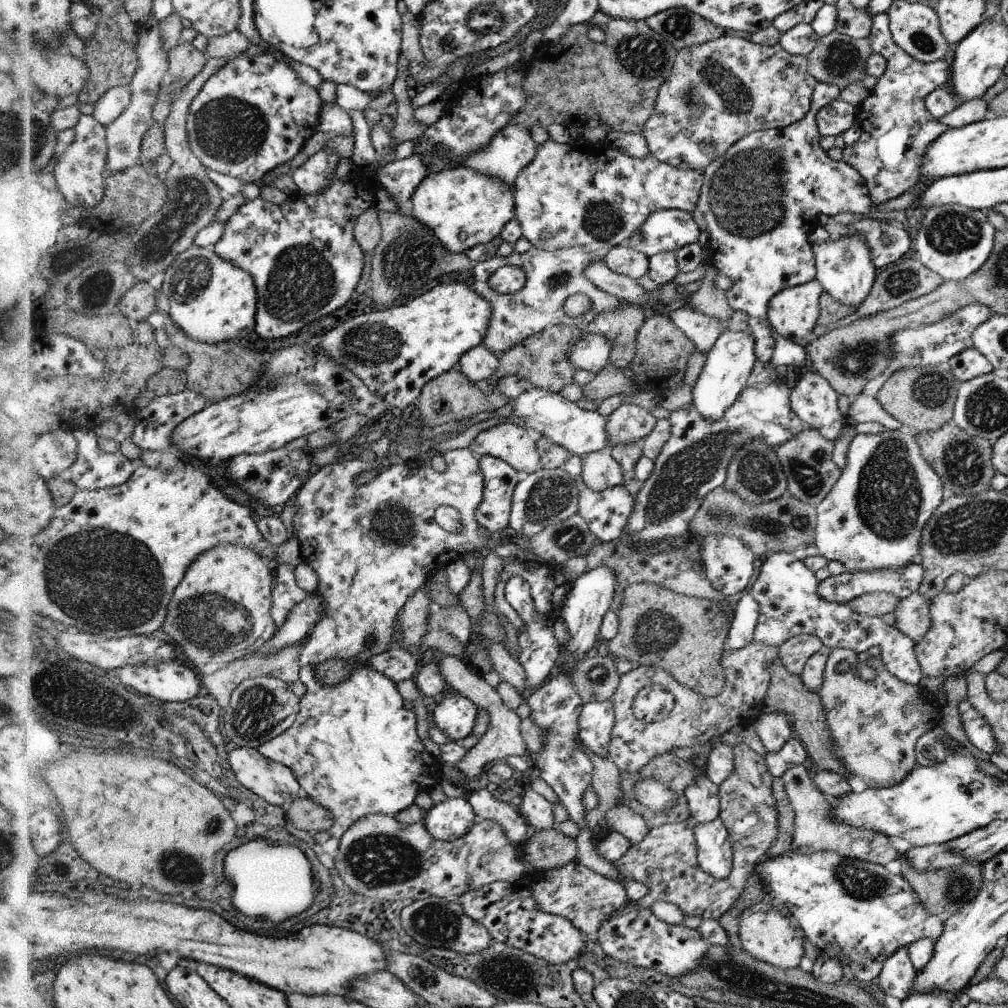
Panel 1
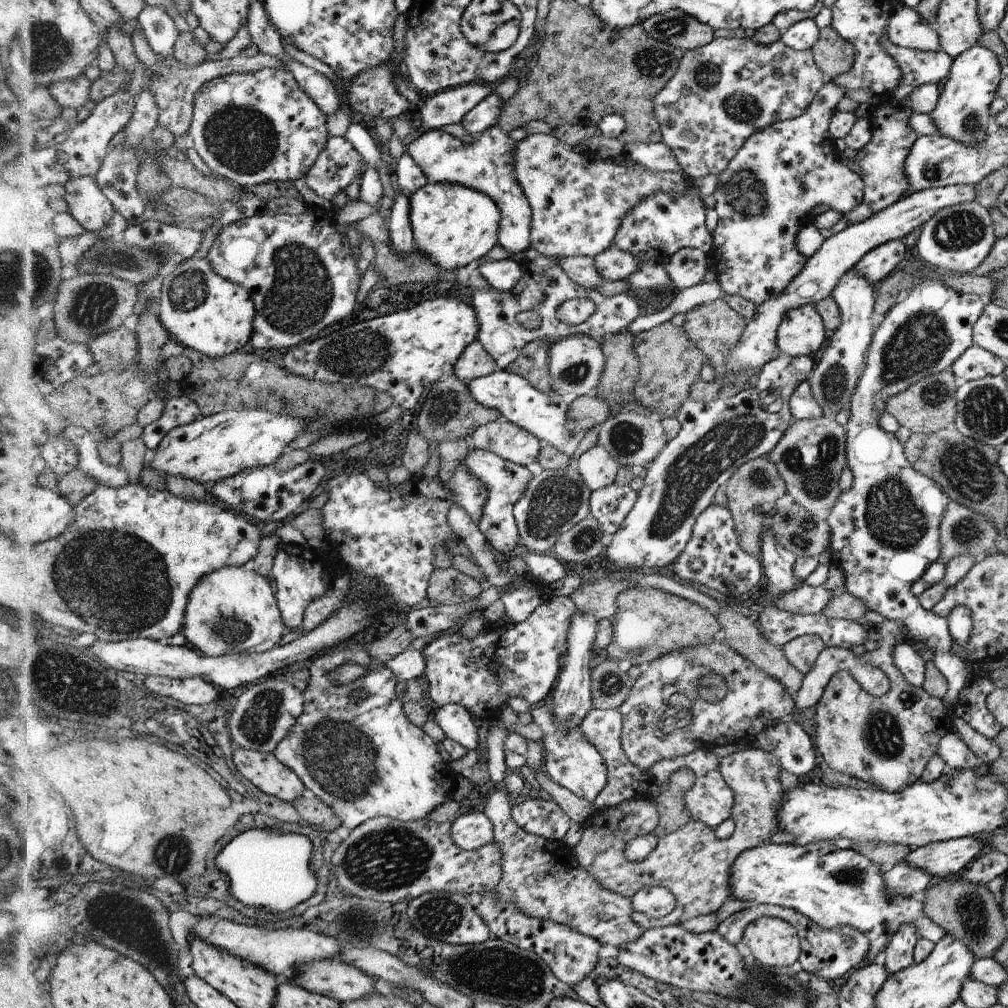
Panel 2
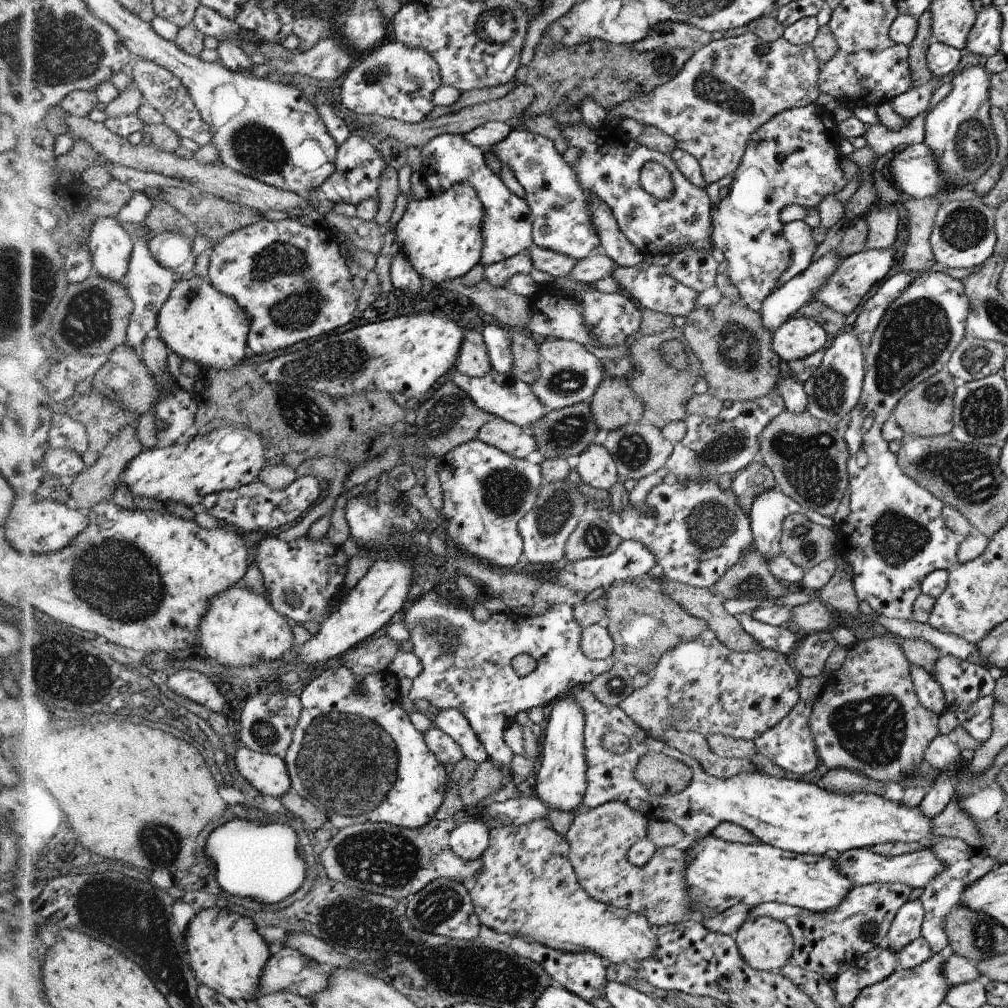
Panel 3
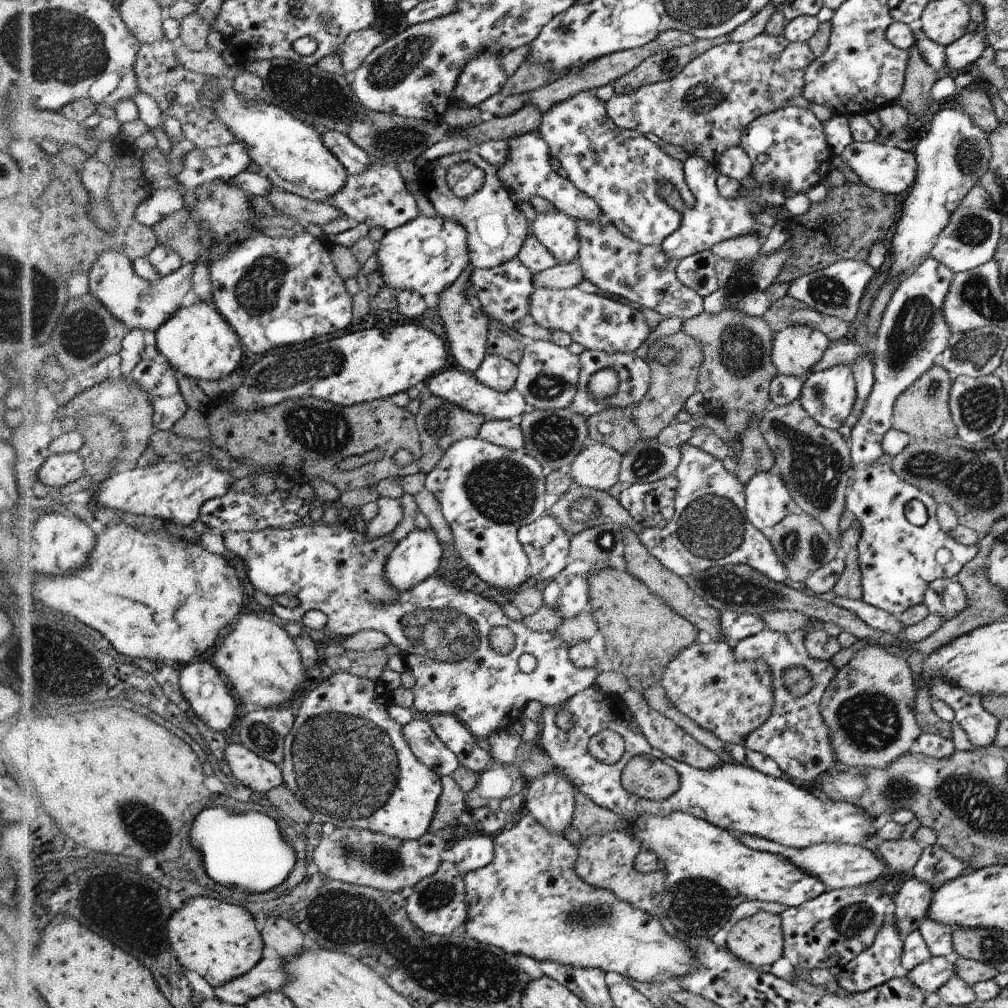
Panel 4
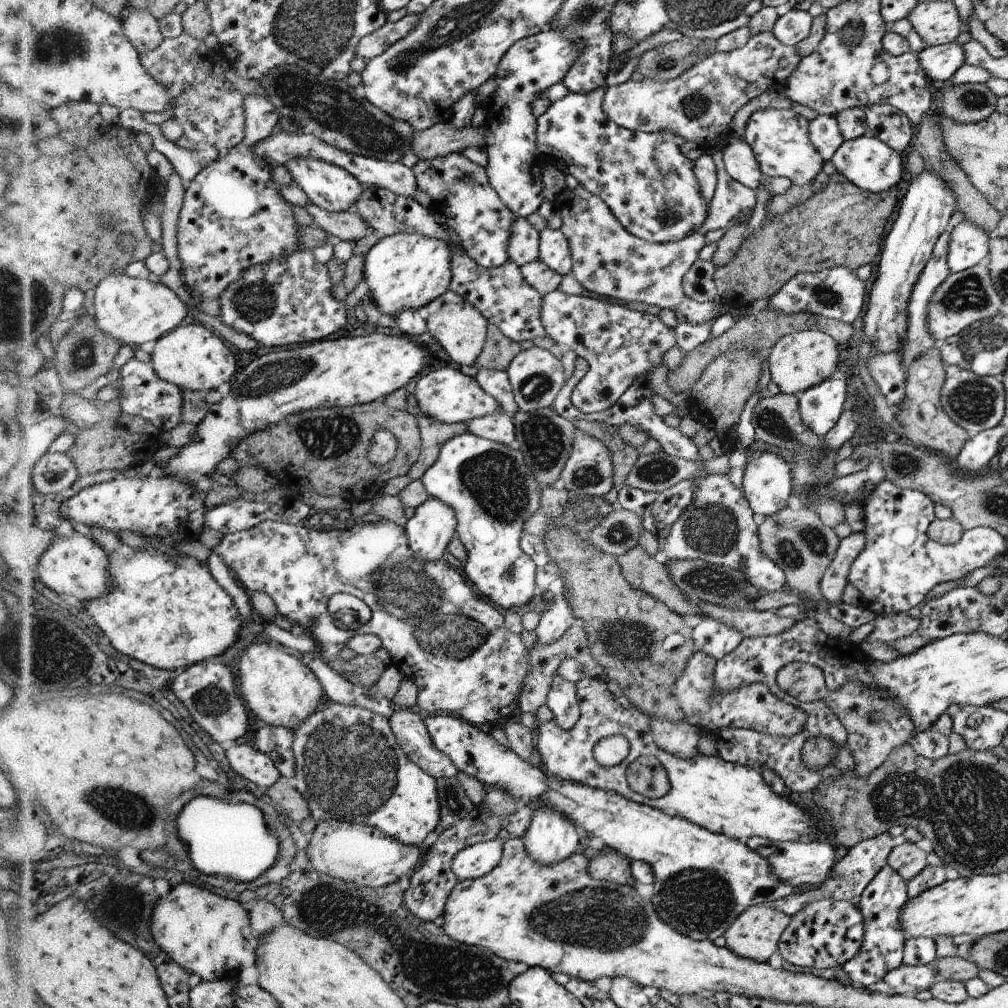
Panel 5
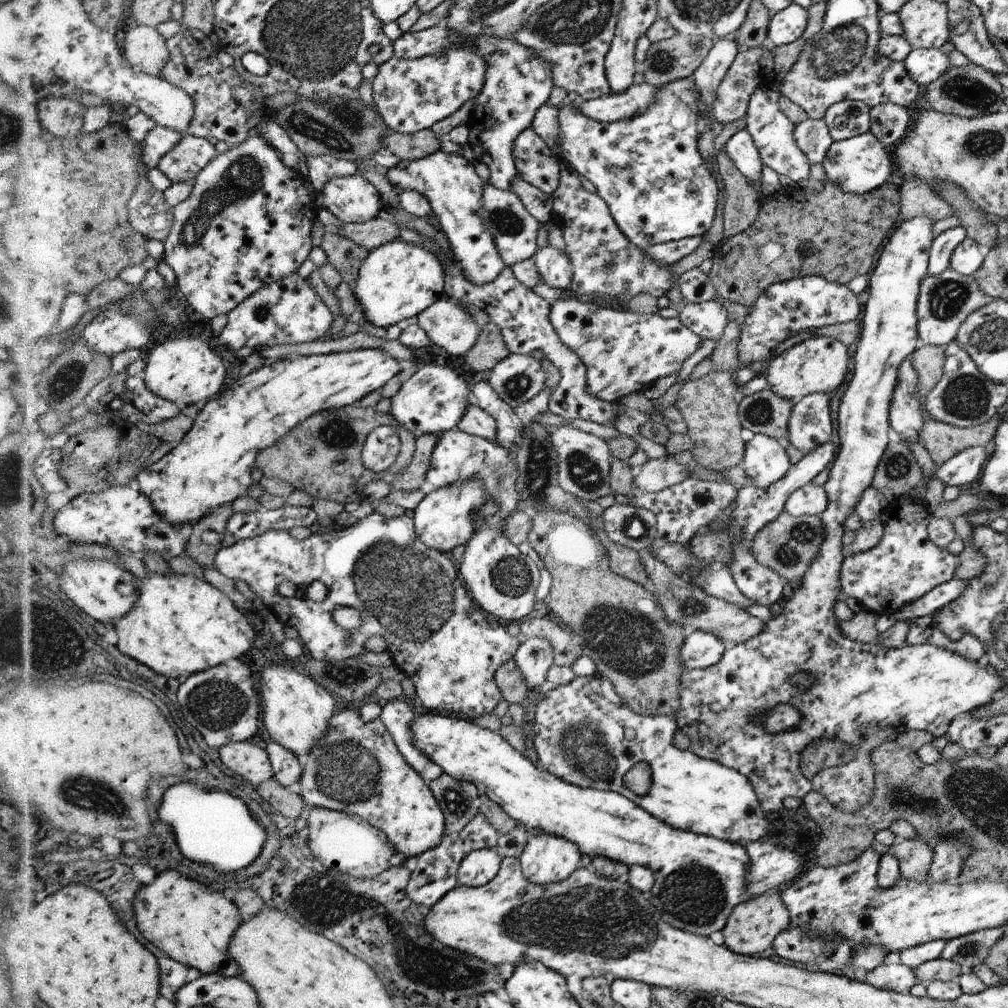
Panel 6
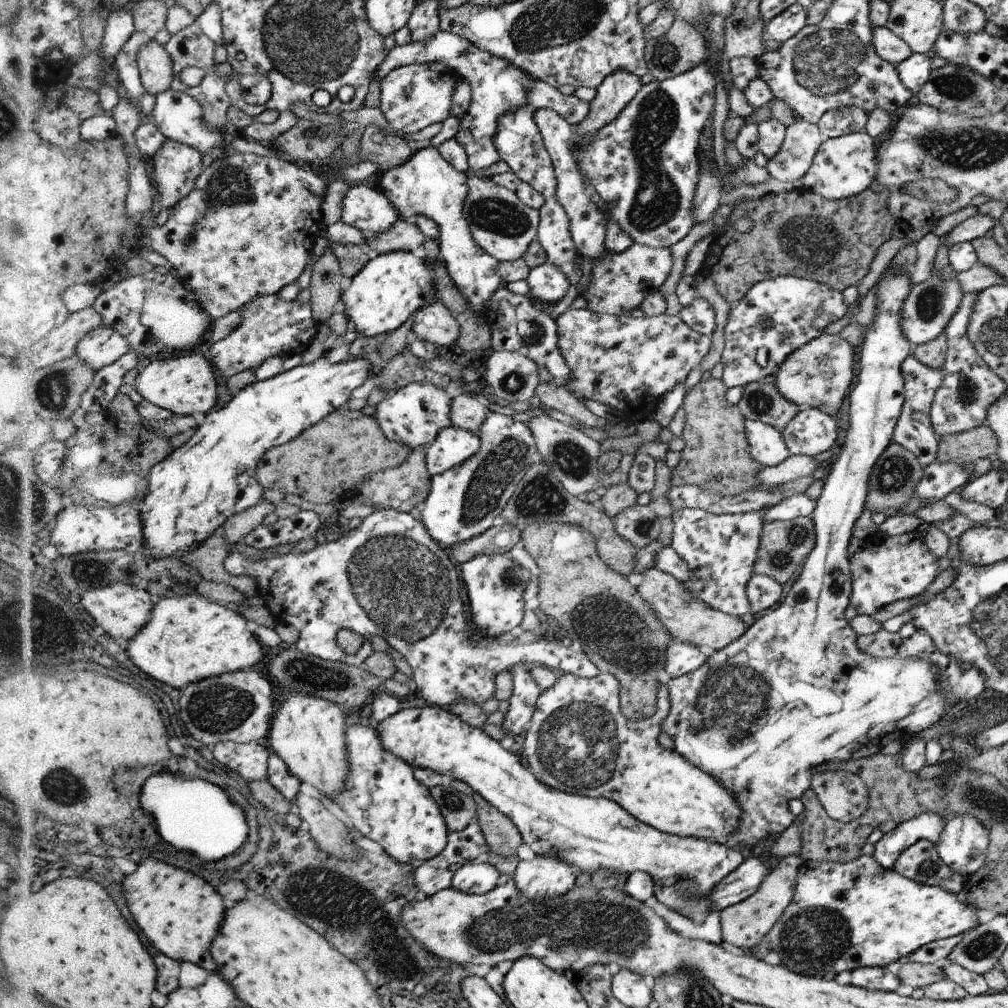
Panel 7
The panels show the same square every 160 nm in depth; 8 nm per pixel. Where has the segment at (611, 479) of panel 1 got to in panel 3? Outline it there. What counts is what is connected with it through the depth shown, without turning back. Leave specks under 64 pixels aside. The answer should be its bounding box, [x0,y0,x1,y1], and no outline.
[575,445,621,491]

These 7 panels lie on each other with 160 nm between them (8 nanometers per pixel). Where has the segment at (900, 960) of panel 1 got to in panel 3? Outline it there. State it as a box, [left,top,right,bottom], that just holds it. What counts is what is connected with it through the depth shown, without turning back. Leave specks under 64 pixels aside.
[884,898,925,954]

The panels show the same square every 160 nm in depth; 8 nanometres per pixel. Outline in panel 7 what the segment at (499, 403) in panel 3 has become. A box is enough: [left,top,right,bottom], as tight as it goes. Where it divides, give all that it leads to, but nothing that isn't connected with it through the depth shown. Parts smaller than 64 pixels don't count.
[375,380,453,452]

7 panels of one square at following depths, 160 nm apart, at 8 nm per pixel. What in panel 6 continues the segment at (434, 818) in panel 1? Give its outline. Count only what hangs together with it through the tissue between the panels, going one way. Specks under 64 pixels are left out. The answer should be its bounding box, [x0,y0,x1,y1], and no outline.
[457,848,504,887]

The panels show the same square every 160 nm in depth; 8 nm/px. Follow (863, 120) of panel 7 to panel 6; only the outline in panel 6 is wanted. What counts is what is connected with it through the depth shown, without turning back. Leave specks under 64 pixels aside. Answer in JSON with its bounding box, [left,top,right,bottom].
[823,100,870,141]

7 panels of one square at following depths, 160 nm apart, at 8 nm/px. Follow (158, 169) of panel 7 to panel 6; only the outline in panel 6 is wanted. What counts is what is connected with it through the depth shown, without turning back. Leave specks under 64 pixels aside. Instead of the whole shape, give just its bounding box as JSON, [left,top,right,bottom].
[158,133,218,183]

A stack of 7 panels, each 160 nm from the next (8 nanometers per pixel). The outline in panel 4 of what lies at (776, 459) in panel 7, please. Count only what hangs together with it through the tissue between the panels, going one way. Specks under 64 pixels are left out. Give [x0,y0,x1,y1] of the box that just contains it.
[745,469,802,533]

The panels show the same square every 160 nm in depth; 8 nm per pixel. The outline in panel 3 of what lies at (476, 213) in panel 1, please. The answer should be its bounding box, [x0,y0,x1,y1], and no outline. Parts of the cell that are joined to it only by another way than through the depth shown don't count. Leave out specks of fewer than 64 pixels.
[395,181,486,287]

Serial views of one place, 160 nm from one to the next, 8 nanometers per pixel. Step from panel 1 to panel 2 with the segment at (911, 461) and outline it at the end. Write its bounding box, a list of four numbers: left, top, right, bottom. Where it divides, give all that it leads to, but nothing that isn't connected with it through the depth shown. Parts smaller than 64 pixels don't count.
[826,279,985,708]

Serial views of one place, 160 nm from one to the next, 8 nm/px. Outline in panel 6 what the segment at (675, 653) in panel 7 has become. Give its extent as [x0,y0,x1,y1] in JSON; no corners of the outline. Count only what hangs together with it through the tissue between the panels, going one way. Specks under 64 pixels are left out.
[680,630,724,669]

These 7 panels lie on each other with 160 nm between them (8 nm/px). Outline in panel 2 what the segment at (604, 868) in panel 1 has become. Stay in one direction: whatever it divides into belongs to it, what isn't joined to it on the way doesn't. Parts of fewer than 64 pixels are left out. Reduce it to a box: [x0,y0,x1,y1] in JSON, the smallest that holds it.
[531,707,676,919]

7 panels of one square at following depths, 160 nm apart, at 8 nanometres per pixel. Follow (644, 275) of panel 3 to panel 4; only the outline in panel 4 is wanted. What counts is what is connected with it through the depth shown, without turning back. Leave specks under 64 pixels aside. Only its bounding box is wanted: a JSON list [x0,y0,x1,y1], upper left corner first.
[574,214,704,321]

